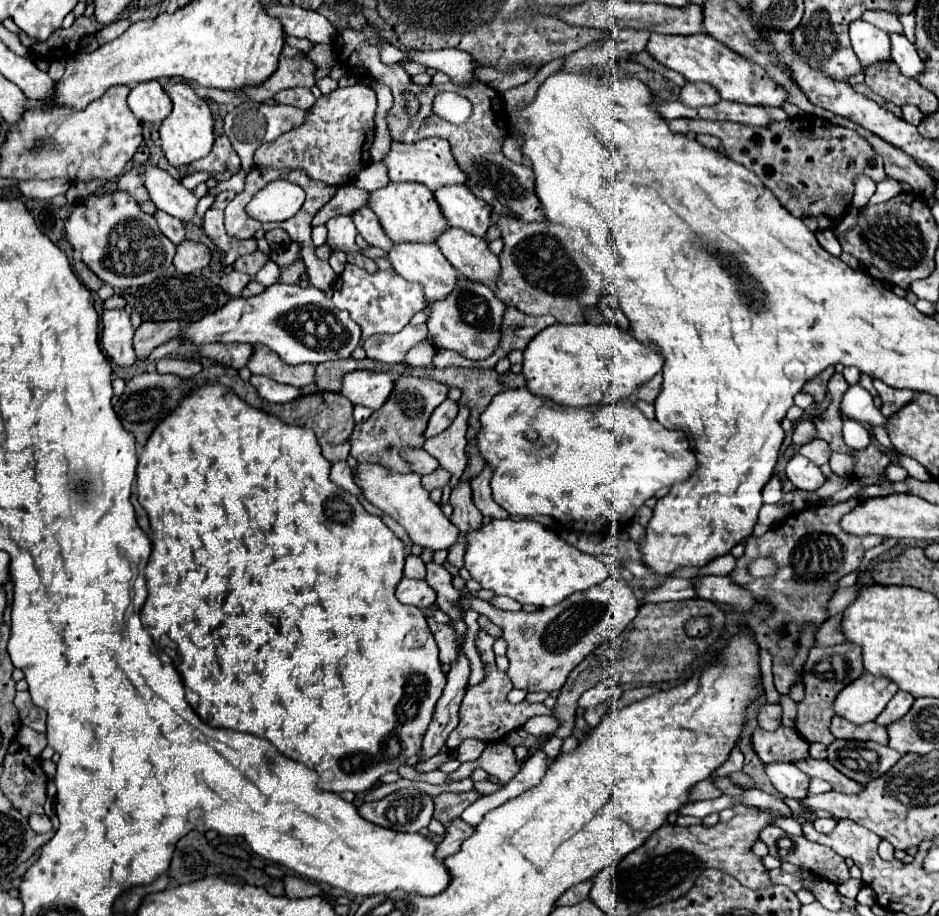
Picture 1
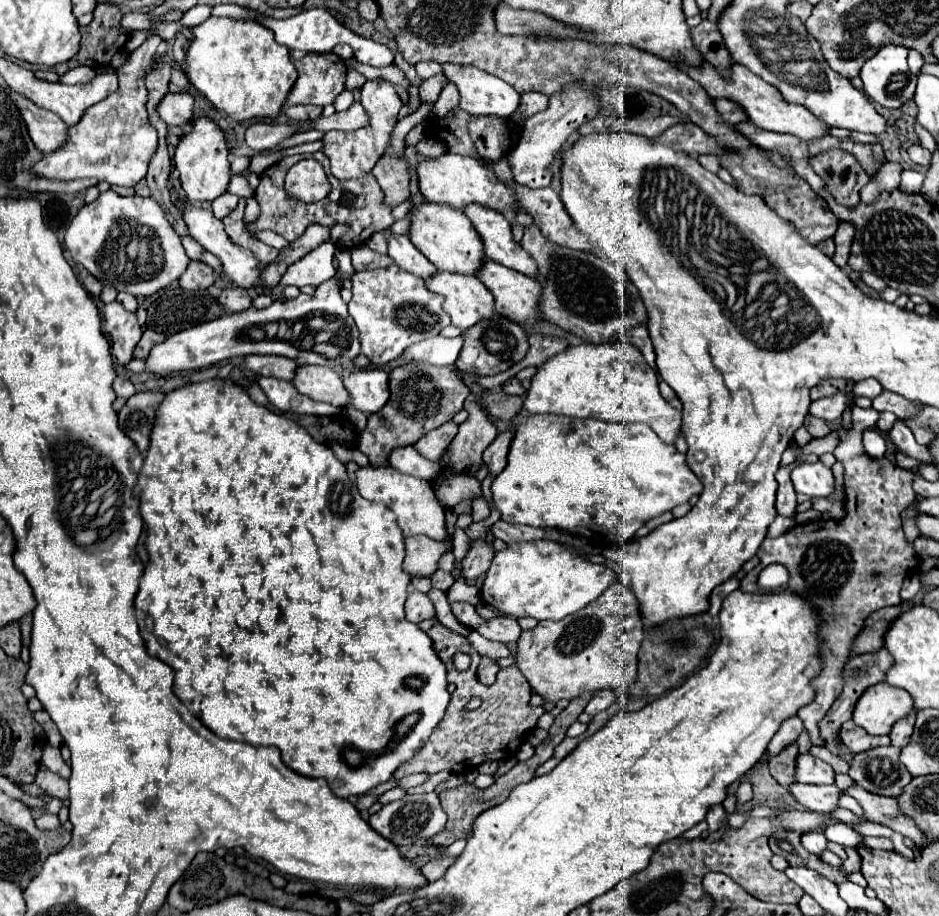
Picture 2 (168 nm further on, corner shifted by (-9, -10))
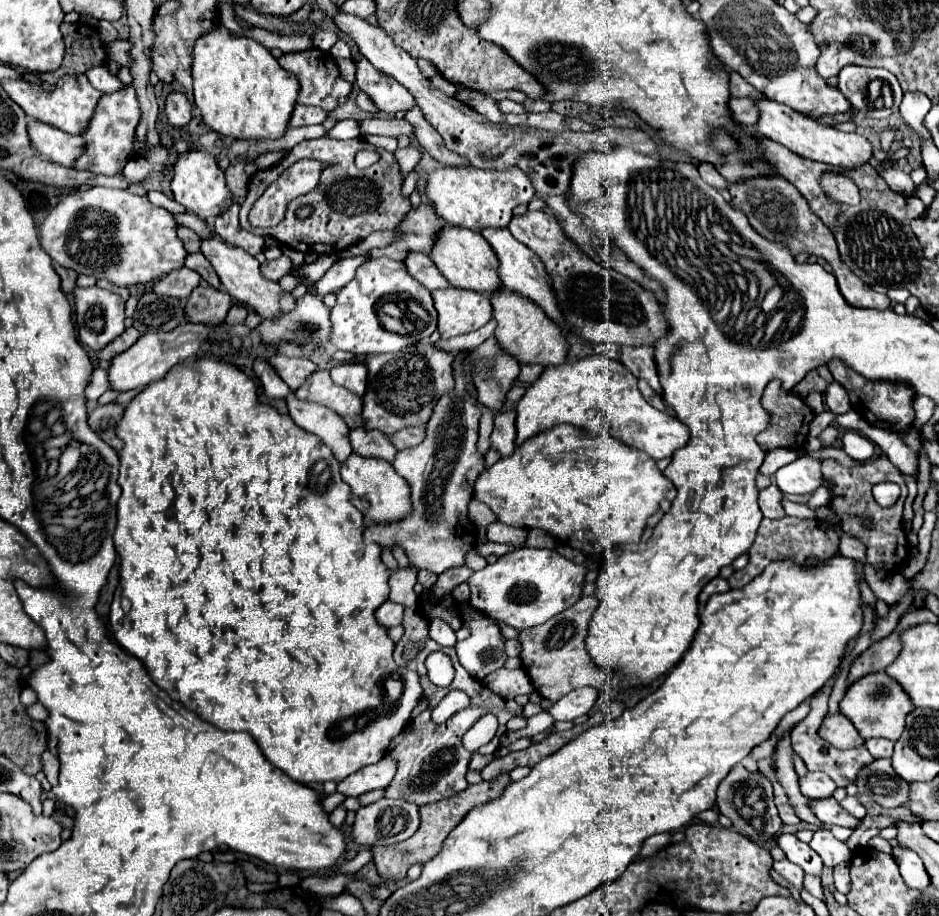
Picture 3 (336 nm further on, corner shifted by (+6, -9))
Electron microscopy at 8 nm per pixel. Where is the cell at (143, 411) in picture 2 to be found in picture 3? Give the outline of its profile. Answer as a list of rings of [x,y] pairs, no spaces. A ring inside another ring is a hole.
[[[110,402],[106,406],[98,406],[90,416],[88,416],[88,424],[90,428],[110,446],[116,448],[116,452],[120,452],[124,448],[124,442],[116,436],[116,428],[118,422],[122,420],[124,414],[124,406],[120,406],[118,402]]]

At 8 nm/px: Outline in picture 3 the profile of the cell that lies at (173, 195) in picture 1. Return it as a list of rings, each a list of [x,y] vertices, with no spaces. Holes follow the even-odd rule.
[[[212,236],[212,238],[200,238],[200,252],[206,256],[206,260],[212,264],[212,268],[216,270],[220,284],[224,286],[224,290],[236,298],[238,302],[250,306],[252,310],[256,310],[262,318],[270,318],[272,314],[280,314],[280,310],[290,310],[292,306],[292,294],[284,292],[278,282],[266,280],[260,274],[260,262],[250,256],[244,248],[236,248],[226,244],[224,240]]]

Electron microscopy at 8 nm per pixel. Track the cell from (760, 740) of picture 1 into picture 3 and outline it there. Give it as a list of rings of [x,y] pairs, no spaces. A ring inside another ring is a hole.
[[[808,772],[798,780],[798,784],[802,794],[808,798],[826,798],[832,796],[832,792],[836,790],[836,784],[824,772]]]

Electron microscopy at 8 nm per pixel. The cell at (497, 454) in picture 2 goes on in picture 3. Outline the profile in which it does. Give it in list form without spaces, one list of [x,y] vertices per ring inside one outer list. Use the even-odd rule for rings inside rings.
[[[504,412],[504,414],[498,414],[494,418],[490,448],[494,448],[500,456],[508,456],[514,450],[514,438],[516,438],[514,420],[516,420],[514,412]]]

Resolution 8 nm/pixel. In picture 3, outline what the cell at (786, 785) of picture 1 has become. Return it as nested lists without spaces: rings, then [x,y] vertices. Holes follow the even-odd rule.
[[[828,796],[828,798],[808,798],[808,808],[814,812],[814,816],[824,822],[824,826],[848,826],[848,828],[856,828],[858,820],[854,816],[850,816],[838,802],[836,798]]]

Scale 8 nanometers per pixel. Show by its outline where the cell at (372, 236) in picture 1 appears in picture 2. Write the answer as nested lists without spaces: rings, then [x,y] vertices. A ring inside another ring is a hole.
[[[407,235],[389,237],[389,255],[399,267],[423,279],[429,279],[431,275],[437,273],[437,267],[429,259],[425,259],[425,255],[409,241]]]

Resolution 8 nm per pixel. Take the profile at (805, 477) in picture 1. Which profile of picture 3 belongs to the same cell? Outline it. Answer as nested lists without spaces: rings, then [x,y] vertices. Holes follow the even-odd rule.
[[[800,456],[774,474],[774,482],[784,494],[812,494],[822,484],[820,460]]]

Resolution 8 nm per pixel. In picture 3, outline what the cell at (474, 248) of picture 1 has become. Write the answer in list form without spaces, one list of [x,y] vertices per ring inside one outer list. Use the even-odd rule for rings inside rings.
[[[500,286],[492,296],[490,296],[492,308],[494,308],[494,318],[498,322],[496,326],[496,340],[498,344],[512,354],[518,362],[524,364],[540,364],[540,366],[554,366],[566,360],[568,344],[564,338],[564,330],[550,320],[536,302],[530,302],[530,298],[524,298],[522,294],[508,290],[506,286]]]

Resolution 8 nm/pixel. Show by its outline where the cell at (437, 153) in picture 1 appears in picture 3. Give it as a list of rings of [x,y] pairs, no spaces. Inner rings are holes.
[[[440,166],[426,178],[426,198],[434,206],[436,214],[448,224],[458,224],[468,230],[480,228],[504,228],[512,218],[512,210],[520,204],[528,204],[536,196],[530,178],[518,168],[506,170],[482,170],[476,166]]]

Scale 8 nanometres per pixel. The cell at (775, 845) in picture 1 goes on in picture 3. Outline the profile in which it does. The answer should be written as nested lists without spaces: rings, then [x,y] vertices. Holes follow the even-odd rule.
[[[742,764],[736,766],[736,770],[732,770],[732,774],[728,774],[728,778],[724,778],[724,782],[720,782],[716,802],[718,802],[720,812],[732,820],[734,830],[746,834],[750,840],[758,842],[760,846],[772,842],[776,832],[782,826],[782,820],[774,806],[770,780],[758,772],[748,772]]]

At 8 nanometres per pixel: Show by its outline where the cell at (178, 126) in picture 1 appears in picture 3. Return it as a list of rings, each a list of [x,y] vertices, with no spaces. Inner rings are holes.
[[[190,148],[188,152],[178,154],[178,160],[174,164],[174,178],[172,178],[170,186],[172,186],[174,200],[180,202],[186,210],[200,216],[202,220],[216,218],[216,214],[220,214],[222,210],[226,210],[234,202],[228,188],[226,188],[224,172],[220,170],[216,156],[208,150]]]

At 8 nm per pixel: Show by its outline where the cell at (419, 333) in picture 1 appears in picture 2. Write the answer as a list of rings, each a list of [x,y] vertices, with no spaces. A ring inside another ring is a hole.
[[[431,337],[423,343],[417,343],[409,347],[403,353],[403,361],[427,361],[431,365],[453,365],[459,357],[459,351],[463,347],[463,337],[447,339],[447,337]]]

